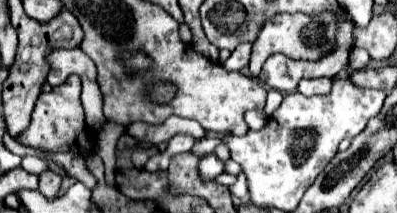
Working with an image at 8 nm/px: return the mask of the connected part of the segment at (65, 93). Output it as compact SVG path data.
M70 75L64 85L58 85L50 93L40 95L32 113L32 123L18 137L18 141L22 145L40 147L48 151L82 151L92 147L86 135L88 135L88 127L84 121L84 107L80 103L80 79L78 75Z

